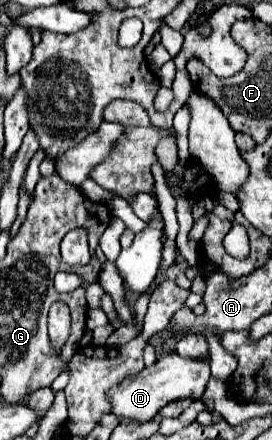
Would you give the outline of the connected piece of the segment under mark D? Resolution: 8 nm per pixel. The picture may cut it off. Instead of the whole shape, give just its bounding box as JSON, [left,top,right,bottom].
[106,353,210,423]

